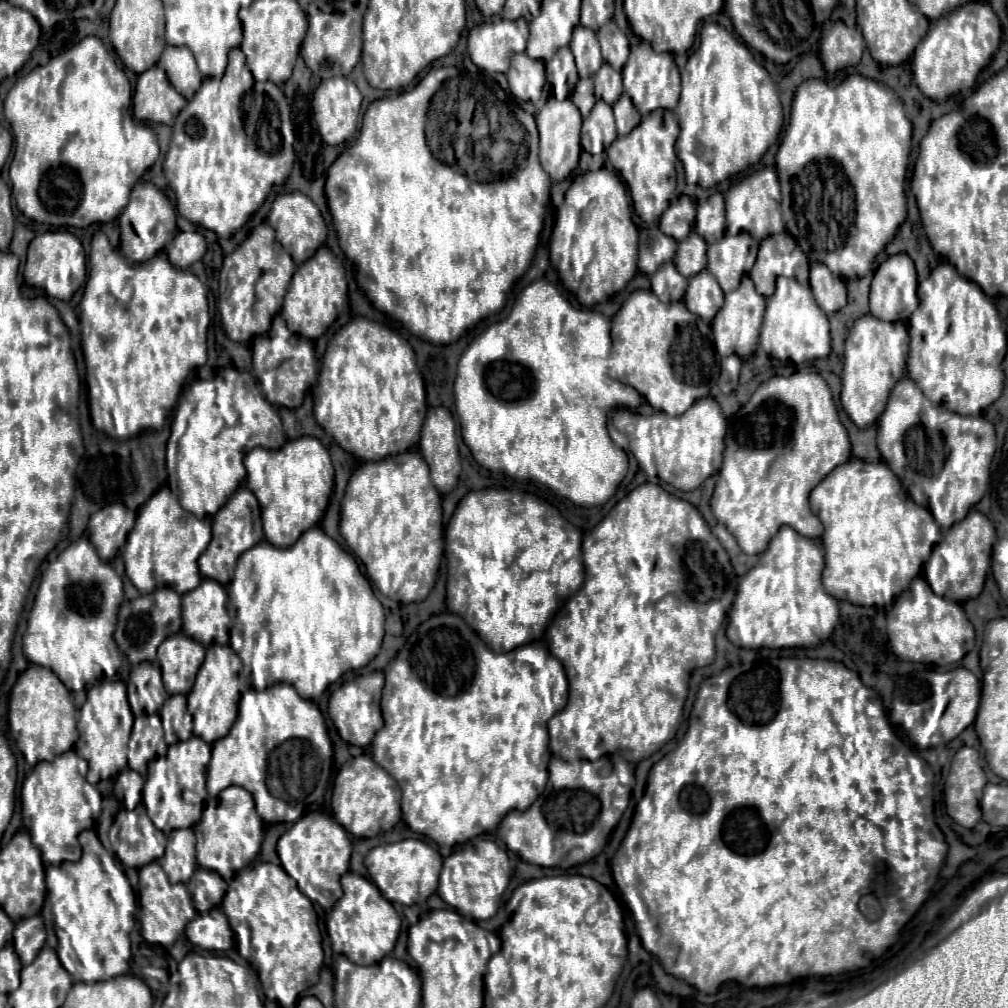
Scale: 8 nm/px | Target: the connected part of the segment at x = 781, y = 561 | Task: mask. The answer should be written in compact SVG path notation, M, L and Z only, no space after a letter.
M782 526L758 564L740 578L728 614L728 640L740 648L814 648L828 640L838 622L838 600L824 590L822 570L820 542Z

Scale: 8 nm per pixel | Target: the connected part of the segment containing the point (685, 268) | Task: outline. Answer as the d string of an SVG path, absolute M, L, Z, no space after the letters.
M690 232L688 238L678 242L674 264L676 264L678 272L686 278L704 270L706 268L706 242L702 238L698 238L698 234Z

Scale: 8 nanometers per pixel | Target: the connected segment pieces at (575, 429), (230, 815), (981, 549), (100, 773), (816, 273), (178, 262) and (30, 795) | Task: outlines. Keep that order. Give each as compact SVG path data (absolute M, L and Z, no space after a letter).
M539 279L532 284L528 284L514 300L514 306L510 310L510 314L500 320L494 322L492 326L488 326L480 336L478 342L476 338L470 342L470 346L464 350L460 362L458 362L458 376L454 382L454 400L456 400L456 414L458 416L462 438L466 442L466 446L470 448L474 460L488 468L488 470L502 470L508 472L508 476L512 478L522 478L522 480L536 480L548 488L552 488L554 492L558 492L560 496L568 498L570 502L574 502L576 506L600 506L606 504L618 484L624 480L626 470L628 470L628 458L624 454L624 450L618 450L614 446L614 442L608 436L608 414L616 408L638 408L642 402L642 396L632 388L626 386L622 382L616 382L616 378L610 376L610 368L608 368L608 360L610 360L610 348L612 348L612 340L610 340L610 318L606 318L604 314L596 312L596 310L576 310L553 284L548 284L546 279Z
M230 786L218 794L216 806L205 807L202 817L193 827L197 838L197 864L218 872L230 884L234 874L256 858L262 844L262 820L254 810L252 794L240 786Z
M972 510L962 522L954 524L940 544L934 546L930 560L924 566L924 576L932 590L938 596L946 596L954 602L964 602L968 598L976 598L982 592L988 568L990 568L990 554L996 542L996 530L990 520L982 514Z
M104 682L88 690L88 700L80 708L80 720L77 724L79 739L76 742L76 751L88 760L86 780L89 783L96 785L102 780L114 778L118 772L122 772L128 766L126 752L128 752L132 722L134 722L134 716L126 698L124 682Z
M814 262L810 266L810 288L814 292L814 298L818 306L832 314L846 306L846 286L843 280L838 280L830 274L830 270L824 264Z
M178 232L166 252L176 268L188 268L206 254L206 240L200 232Z
M66 752L52 762L38 762L22 786L22 820L24 826L30 830L32 842L40 850L45 866L57 865L66 860L78 860L82 854L78 844L78 834L86 828L92 828L94 818L98 818L102 810L102 798L100 798L100 808L90 810L86 798L90 794L90 788L92 790L96 788L84 784L84 778L78 774L76 762L78 756L74 752Z

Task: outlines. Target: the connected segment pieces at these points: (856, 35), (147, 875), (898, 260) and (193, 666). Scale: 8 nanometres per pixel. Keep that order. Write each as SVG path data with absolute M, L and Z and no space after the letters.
M834 22L826 30L820 46L820 58L828 72L856 66L864 52L864 38L858 28L848 28L844 22Z
M150 862L140 868L137 919L142 926L142 936L146 942L170 948L176 942L176 938L184 932L186 924L196 916L192 896L188 894L187 883L168 882L168 876L164 874L158 862Z
M908 254L890 256L874 274L870 296L876 300L894 302L890 306L870 306L870 314L886 320L898 322L908 320L918 308L916 296L916 268Z
M178 632L158 646L156 661L168 694L188 694L204 662L204 646Z

